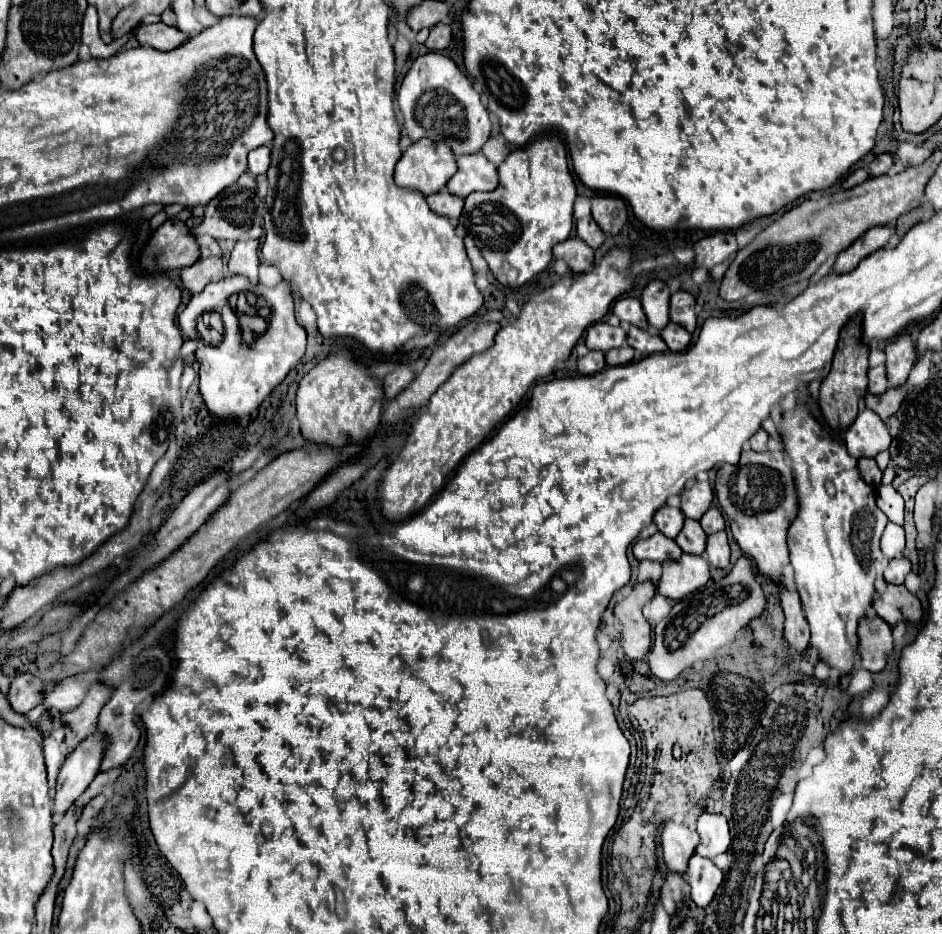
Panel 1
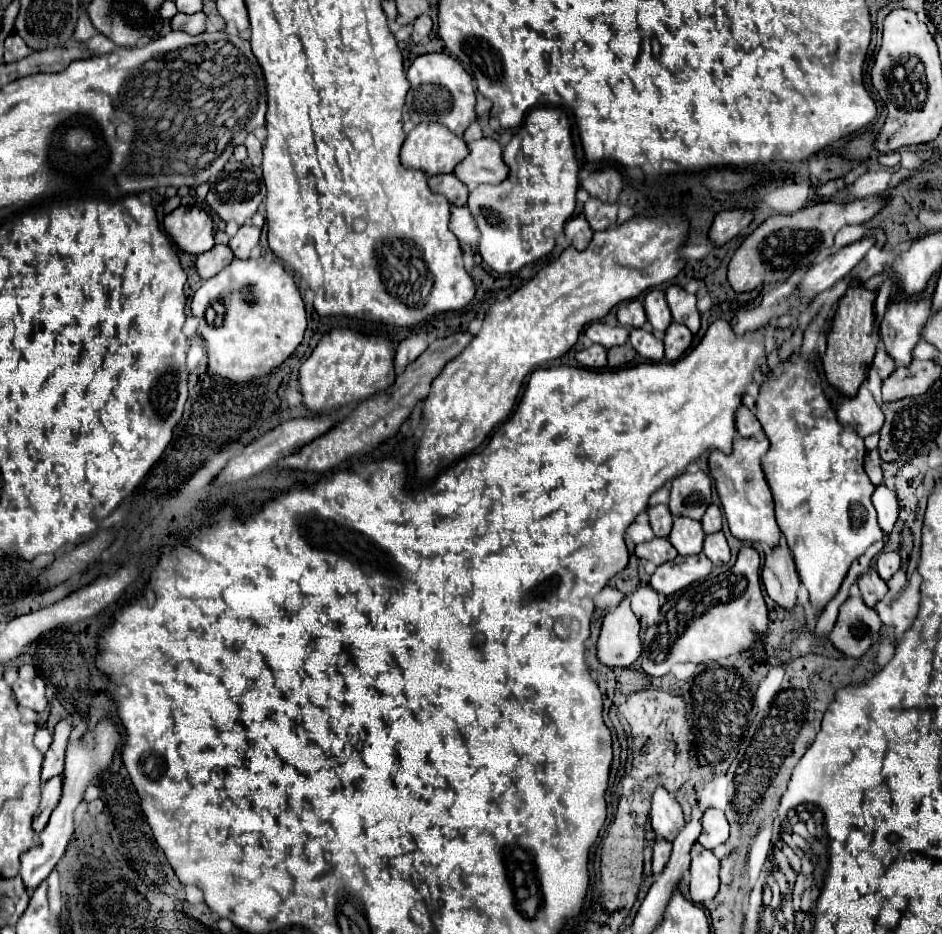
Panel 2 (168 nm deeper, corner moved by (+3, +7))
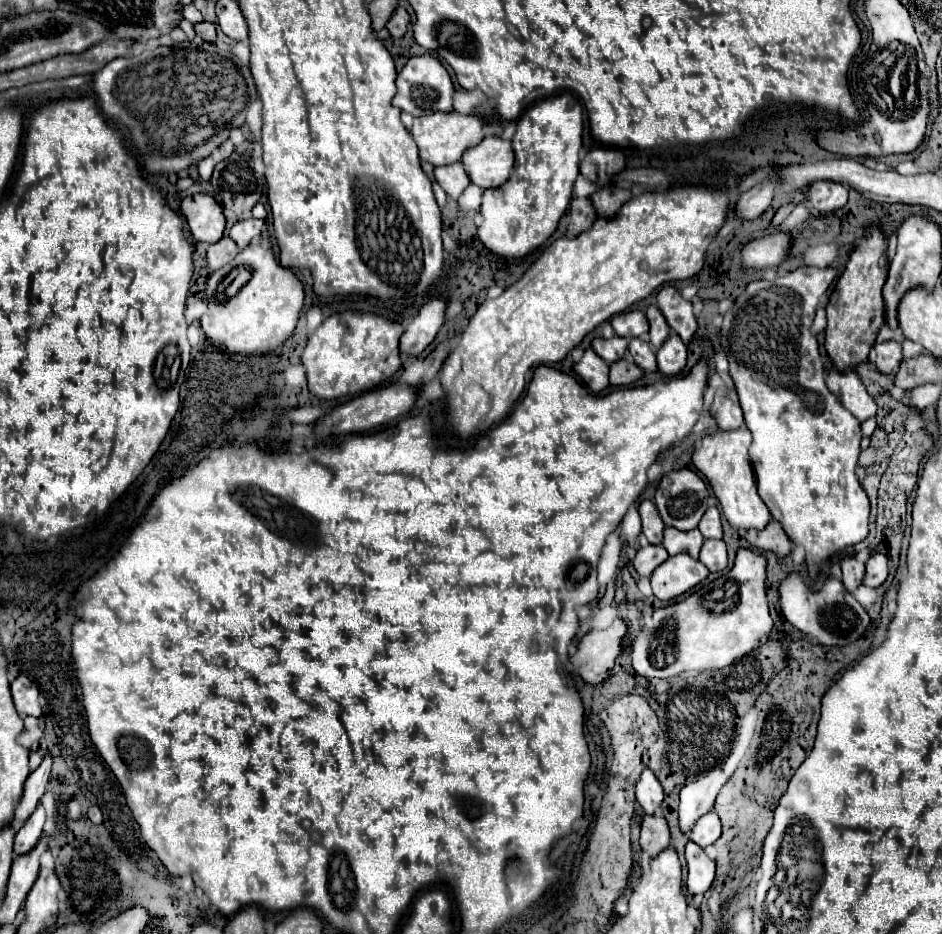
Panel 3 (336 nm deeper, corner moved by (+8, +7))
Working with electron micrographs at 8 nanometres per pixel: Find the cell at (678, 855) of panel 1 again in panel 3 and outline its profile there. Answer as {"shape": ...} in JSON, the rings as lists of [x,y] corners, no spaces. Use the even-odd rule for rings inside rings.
{"shape":[[[642,770],[640,778],[636,780],[636,800],[644,808],[646,814],[660,814],[662,812],[662,802],[664,802],[664,792],[654,776],[652,770]]]}

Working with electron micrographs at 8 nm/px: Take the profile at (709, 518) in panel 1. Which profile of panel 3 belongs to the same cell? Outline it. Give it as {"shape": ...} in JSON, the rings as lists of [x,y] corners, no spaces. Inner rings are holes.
{"shape":[[[708,508],[698,524],[698,530],[704,538],[722,538],[722,524],[720,524],[720,512],[716,508]]]}

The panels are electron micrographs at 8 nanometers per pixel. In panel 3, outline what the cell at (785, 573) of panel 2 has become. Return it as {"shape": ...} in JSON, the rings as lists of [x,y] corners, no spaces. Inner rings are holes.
{"shape":[[[770,520],[764,530],[746,530],[744,538],[754,548],[770,550],[770,552],[774,552],[780,558],[784,558],[790,552],[790,548],[792,548],[790,542],[788,542],[788,536],[784,532],[784,528],[776,520]]]}

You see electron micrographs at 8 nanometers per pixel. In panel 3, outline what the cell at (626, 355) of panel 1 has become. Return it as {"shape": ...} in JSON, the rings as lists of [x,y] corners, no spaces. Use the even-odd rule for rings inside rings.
{"shape":[[[624,358],[624,362],[614,362],[614,366],[610,366],[610,384],[612,386],[628,386],[628,384],[634,384],[636,380],[640,380],[642,376],[644,376],[644,372],[630,358]]]}

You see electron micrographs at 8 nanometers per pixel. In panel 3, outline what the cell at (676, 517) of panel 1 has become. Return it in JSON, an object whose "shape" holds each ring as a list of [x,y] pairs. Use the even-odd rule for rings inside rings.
{"shape":[[[642,500],[640,504],[640,518],[642,518],[642,532],[648,538],[650,544],[660,544],[662,542],[662,532],[664,532],[664,522],[650,500]]]}

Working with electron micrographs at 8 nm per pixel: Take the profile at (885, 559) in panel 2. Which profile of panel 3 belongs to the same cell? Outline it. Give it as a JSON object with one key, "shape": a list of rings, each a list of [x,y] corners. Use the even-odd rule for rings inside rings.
{"shape":[[[884,554],[870,556],[870,560],[866,562],[866,574],[862,584],[870,588],[878,588],[884,584],[886,576],[888,576],[888,558]]]}

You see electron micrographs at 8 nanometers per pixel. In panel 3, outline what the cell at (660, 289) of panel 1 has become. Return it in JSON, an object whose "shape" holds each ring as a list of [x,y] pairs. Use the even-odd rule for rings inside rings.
{"shape":[[[650,306],[646,312],[646,318],[650,322],[650,332],[648,332],[648,340],[654,348],[660,348],[666,338],[670,336],[670,326],[666,326],[666,320],[662,318],[660,310],[656,306]]]}

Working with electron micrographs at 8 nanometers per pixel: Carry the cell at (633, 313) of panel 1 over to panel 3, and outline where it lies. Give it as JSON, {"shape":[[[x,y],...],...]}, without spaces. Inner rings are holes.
{"shape":[[[632,310],[632,312],[622,312],[612,318],[612,328],[620,338],[638,338],[644,332],[648,332],[648,320],[642,312]]]}

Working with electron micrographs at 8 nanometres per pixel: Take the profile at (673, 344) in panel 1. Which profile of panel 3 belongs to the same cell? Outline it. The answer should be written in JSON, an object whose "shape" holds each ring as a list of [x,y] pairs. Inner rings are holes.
{"shape":[[[670,334],[666,344],[656,352],[658,360],[658,372],[662,372],[666,378],[672,378],[680,374],[686,366],[686,346],[678,338],[678,334]]]}

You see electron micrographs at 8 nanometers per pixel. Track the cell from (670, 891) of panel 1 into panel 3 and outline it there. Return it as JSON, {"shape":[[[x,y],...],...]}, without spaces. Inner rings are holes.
{"shape":[[[646,814],[642,818],[642,826],[640,828],[642,828],[642,832],[640,832],[640,846],[652,858],[670,844],[668,822],[666,822],[664,816],[648,816]]]}

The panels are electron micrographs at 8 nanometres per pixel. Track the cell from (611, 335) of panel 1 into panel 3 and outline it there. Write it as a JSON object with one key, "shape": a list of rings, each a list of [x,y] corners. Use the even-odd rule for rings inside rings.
{"shape":[[[614,336],[614,338],[610,338],[610,340],[596,338],[596,340],[592,342],[592,348],[594,348],[594,352],[596,352],[604,362],[614,364],[614,362],[618,362],[618,360],[624,358],[624,352],[626,352],[626,348],[628,348],[628,340],[626,340],[626,338],[618,338],[618,336]]]}

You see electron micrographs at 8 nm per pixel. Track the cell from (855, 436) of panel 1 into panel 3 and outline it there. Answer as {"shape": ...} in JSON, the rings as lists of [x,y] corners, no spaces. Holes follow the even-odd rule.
{"shape":[[[832,368],[832,370],[828,370],[826,384],[842,400],[844,408],[848,412],[852,412],[860,422],[864,422],[866,418],[876,414],[876,402],[866,392],[864,384],[860,382],[860,378],[854,370]]]}

